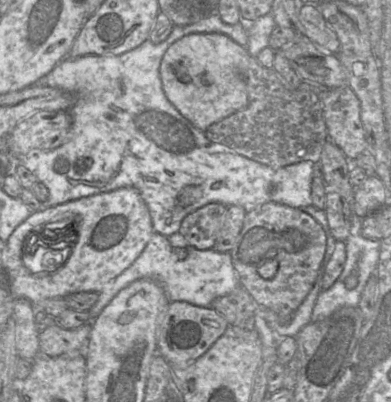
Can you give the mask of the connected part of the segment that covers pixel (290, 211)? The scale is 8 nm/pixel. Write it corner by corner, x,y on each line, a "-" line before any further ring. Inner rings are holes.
266,202
246,213
243,228
230,251
232,264
243,286
258,306
275,312
282,321
289,321
312,289
326,251
326,234
321,224
300,208

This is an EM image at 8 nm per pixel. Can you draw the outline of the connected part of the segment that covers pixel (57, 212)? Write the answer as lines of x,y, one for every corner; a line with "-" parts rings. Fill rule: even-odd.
123,187
113,191
82,197
63,204
43,208
35,211
23,223
21,223
8,238
3,250
3,266
7,274
9,288
15,299
25,298
36,305
40,301
49,298
63,297
77,292
97,292
112,279
126,270
142,253
154,233
149,209
140,192
134,187
-
56,223
68,223
69,227
51,231
58,233
62,238
62,232
69,236
68,254
65,262
53,271
31,272
23,262
23,254
26,246
33,239
43,236
44,230
49,225

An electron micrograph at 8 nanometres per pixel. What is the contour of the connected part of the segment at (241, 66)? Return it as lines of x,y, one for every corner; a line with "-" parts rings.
193,33
183,36
165,52
160,64
160,77
167,99
197,129
205,131
212,124
248,105
245,69
252,57
246,47
221,33

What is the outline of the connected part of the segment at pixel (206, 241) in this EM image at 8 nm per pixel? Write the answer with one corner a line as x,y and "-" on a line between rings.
209,203
188,214
182,221
179,232
188,243
199,249
212,249
222,228
227,206

